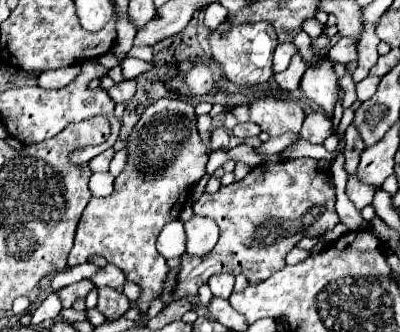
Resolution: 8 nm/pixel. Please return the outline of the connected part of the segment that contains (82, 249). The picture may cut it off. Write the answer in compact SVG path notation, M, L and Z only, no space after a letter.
M160 99L152 103L140 117L128 137L128 163L116 177L110 197L92 197L78 223L74 247L68 255L68 267L86 263L90 255L102 255L116 265L128 281L134 281L142 293L138 309L146 315L150 303L164 293L164 283L170 273L166 259L156 249L156 239L162 227L178 219L190 189L206 173L208 147L198 135L194 107L180 99Z

